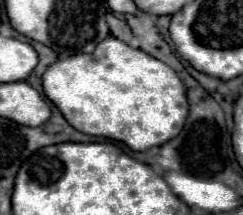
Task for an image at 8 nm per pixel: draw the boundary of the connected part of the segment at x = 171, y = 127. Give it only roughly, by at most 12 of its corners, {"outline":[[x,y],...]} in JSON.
{"outline":[[107,37],[45,95],[81,133],[147,151],[185,125],[177,73]]}

